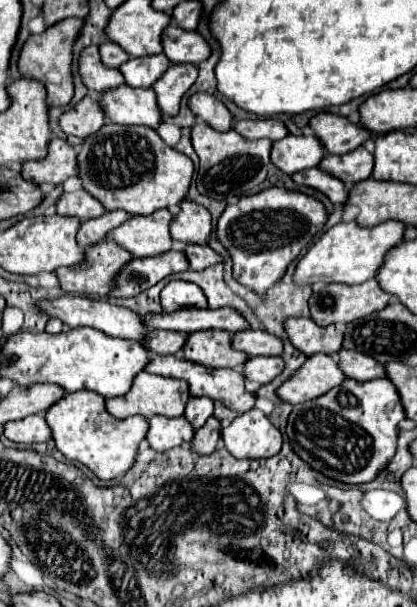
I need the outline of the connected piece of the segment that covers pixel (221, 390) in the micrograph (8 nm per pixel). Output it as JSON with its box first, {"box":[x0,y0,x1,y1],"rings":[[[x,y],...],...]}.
{"box":[145,355,257,413],"rings":[[[153,355],[151,363],[147,365],[145,371],[155,373],[155,375],[163,375],[163,377],[185,379],[189,383],[189,391],[191,391],[193,397],[211,397],[211,399],[217,399],[217,401],[221,401],[223,405],[227,405],[229,409],[233,409],[237,413],[245,413],[245,411],[255,407],[257,395],[249,393],[245,389],[245,377],[243,377],[243,373],[239,369],[209,369],[205,365],[181,359],[177,355],[165,355],[165,357],[163,355]]]}

